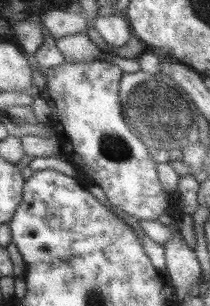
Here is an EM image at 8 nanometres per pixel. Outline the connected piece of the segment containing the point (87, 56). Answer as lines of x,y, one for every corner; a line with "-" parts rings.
86,31
66,35
55,41
64,61
68,63
90,62
100,59
101,49
88,38

